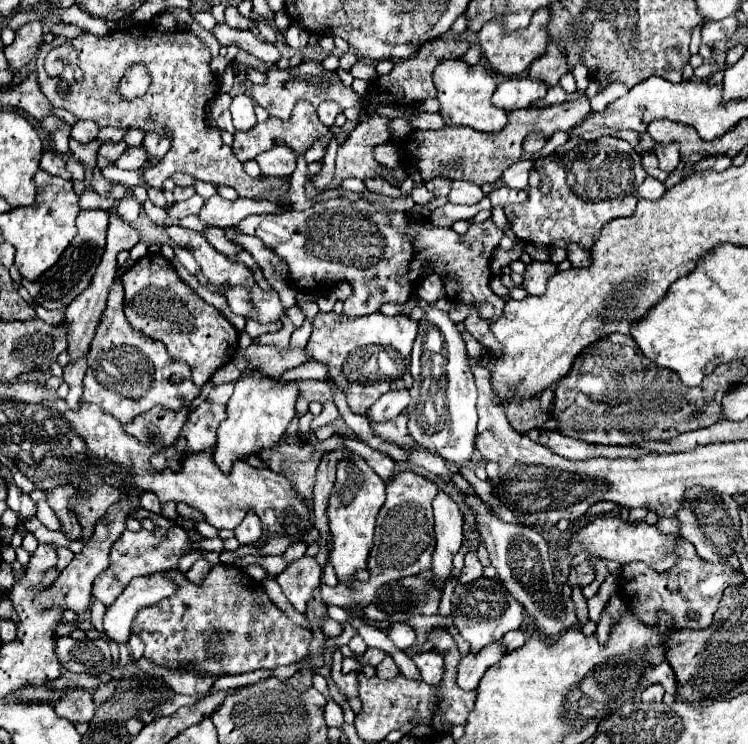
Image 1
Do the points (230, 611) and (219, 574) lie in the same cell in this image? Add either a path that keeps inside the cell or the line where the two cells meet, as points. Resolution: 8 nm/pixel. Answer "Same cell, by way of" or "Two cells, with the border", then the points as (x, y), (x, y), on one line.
Same cell, by way of (225, 593)

